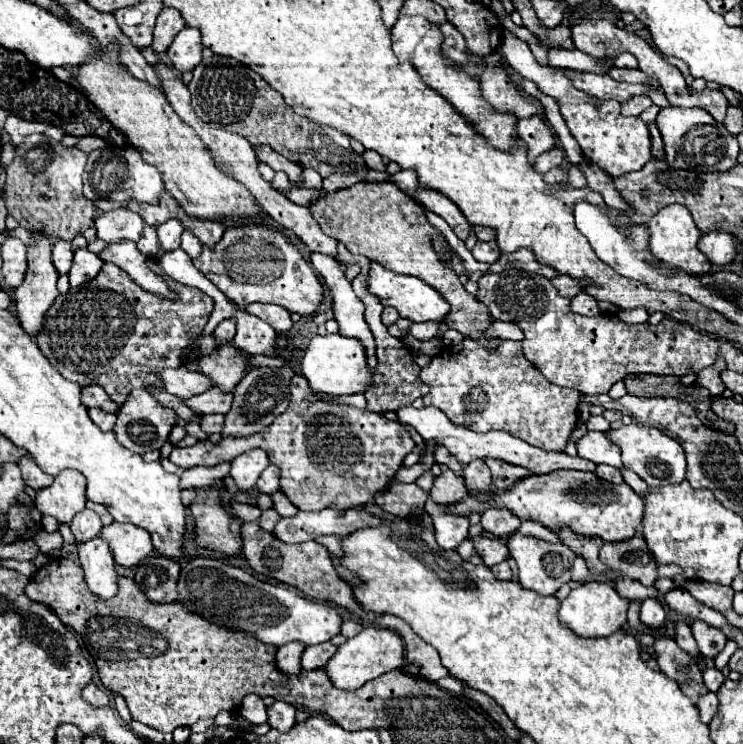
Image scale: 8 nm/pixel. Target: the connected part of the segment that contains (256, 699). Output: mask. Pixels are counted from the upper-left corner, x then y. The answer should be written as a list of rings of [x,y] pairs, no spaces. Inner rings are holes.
[[[250,693],[250,695],[244,697],[240,715],[242,715],[244,719],[248,719],[250,723],[254,723],[254,725],[260,725],[260,723],[266,723],[266,721],[268,721],[266,705],[264,705],[262,697],[256,695],[256,693]]]

